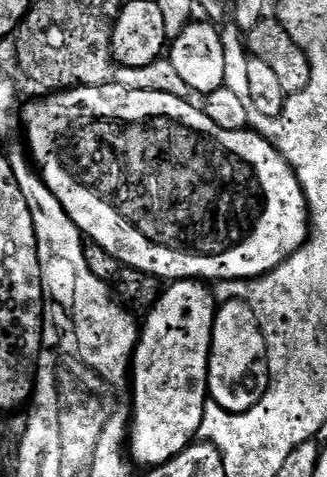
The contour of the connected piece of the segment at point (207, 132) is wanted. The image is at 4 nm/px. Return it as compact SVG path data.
M115 81L97 87L72 87L69 91L48 93L43 97L45 99L37 103L28 103L25 107L23 104L22 107L24 127L28 130L27 150L38 168L38 174L50 193L58 197L62 209L66 209L81 235L102 245L102 249L106 249L106 253L110 253L124 267L155 275L161 281L259 279L261 275L267 275L286 262L308 239L308 202L302 193L302 185L282 153L278 153L270 141L255 131L218 129L218 125L214 125L214 121L210 121L210 117L206 117L206 113L195 102L170 97L170 93L138 93L134 89L122 89L122 85Z

